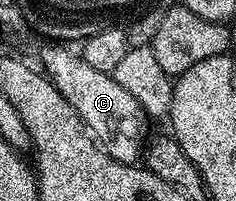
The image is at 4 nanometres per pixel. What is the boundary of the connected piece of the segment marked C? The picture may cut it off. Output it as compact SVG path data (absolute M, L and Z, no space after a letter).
M45 45L41 51L40 64L44 74L85 122L89 134L112 159L120 163L136 164L143 151L141 127L137 124L143 119L141 107L135 97L131 97L131 93L127 93L127 89L123 89L123 85L113 79L110 72L91 69L91 65L81 60L80 54L73 52L72 55L69 51L72 50L65 45Z

